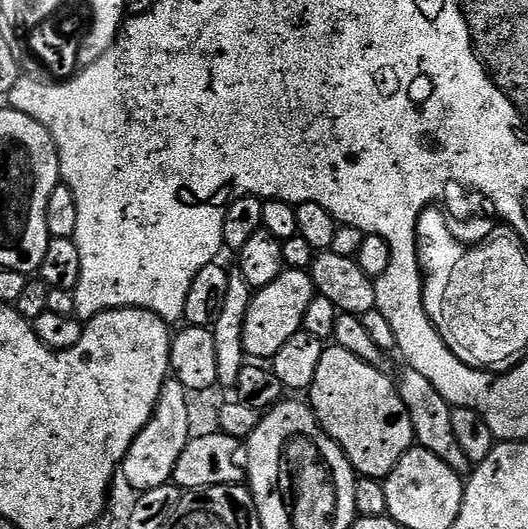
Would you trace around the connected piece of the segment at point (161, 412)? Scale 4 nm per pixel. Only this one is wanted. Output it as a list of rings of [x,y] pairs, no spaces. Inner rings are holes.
[[[173,378],[167,379],[166,385],[154,408],[154,416],[140,430],[140,434],[132,442],[128,454],[122,459],[120,476],[126,479],[130,488],[135,488],[135,493],[141,494],[152,490],[156,486],[171,483],[176,462],[180,454],[184,454],[184,446],[190,441],[190,408],[186,405],[188,393],[180,381]]]

